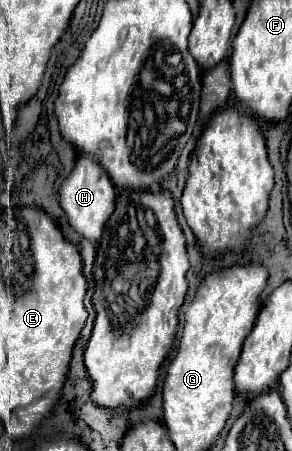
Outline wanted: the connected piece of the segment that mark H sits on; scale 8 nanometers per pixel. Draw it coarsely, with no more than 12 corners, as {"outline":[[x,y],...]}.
{"outline":[[81,155],[59,189],[71,227],[99,241],[115,185]]}

